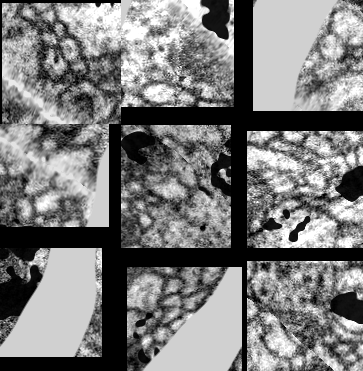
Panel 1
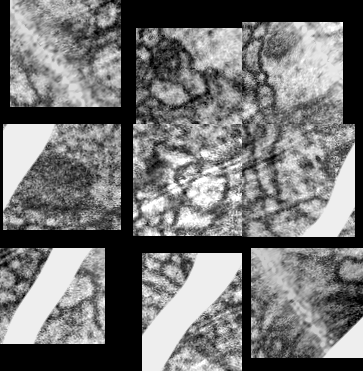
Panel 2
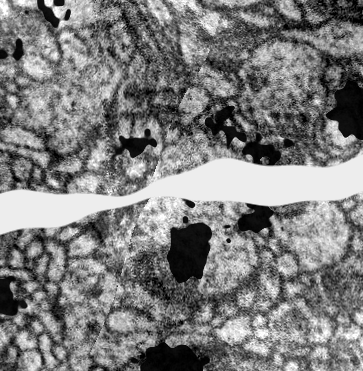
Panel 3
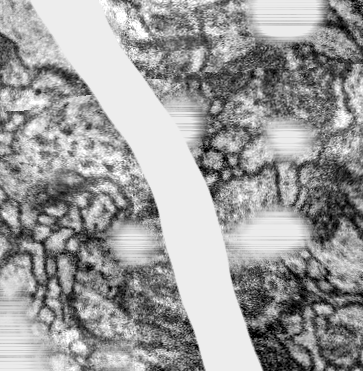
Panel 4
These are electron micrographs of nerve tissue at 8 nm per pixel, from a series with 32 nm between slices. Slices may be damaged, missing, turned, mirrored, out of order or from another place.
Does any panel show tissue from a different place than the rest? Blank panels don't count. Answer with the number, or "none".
none

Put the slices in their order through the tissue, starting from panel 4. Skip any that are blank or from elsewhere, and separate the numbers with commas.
4, 2, 1, 3

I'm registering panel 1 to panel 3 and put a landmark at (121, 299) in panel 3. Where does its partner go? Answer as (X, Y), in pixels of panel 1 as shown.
(164, 74)

